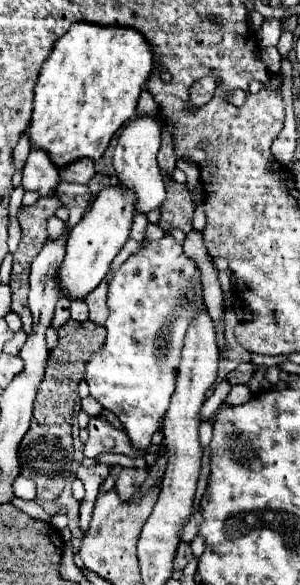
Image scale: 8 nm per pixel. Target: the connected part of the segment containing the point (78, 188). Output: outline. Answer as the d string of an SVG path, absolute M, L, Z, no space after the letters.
M61 182L57 186L55 198L69 208L71 216L69 216L69 230L83 218L89 202L91 202L91 190L89 186L81 186L81 184L67 184Z

